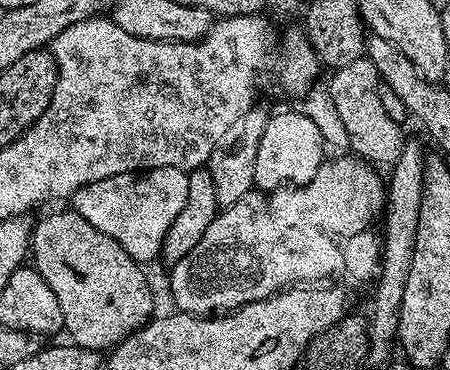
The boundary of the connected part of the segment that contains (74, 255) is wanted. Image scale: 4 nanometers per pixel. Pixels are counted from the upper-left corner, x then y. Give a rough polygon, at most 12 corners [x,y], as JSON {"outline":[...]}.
{"outline":[[82,214],[32,229],[30,260],[79,348],[153,319],[145,269]]}

